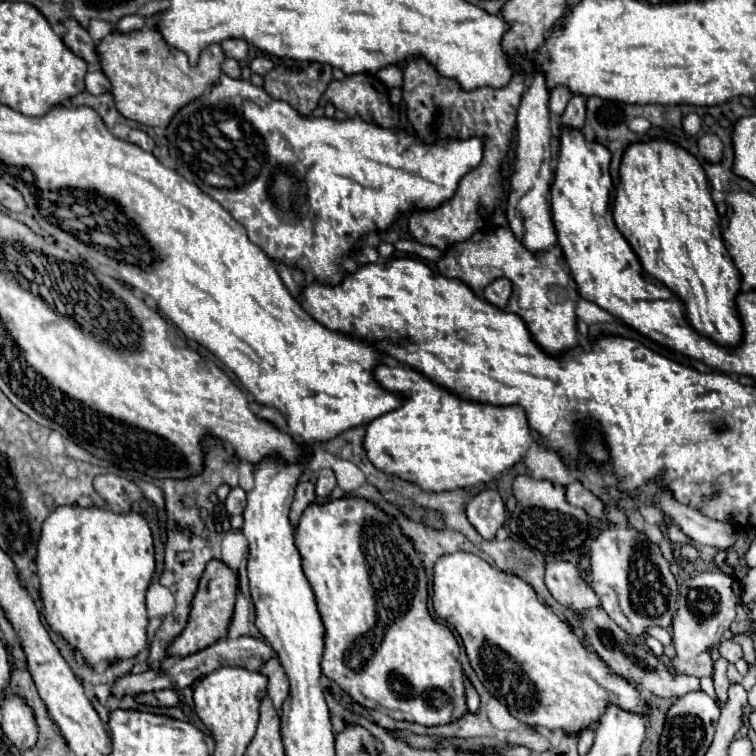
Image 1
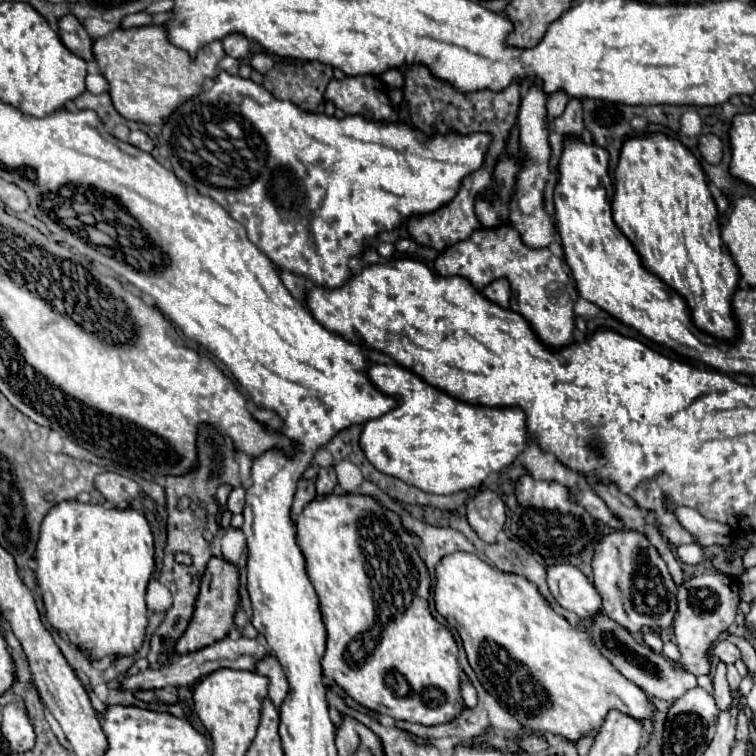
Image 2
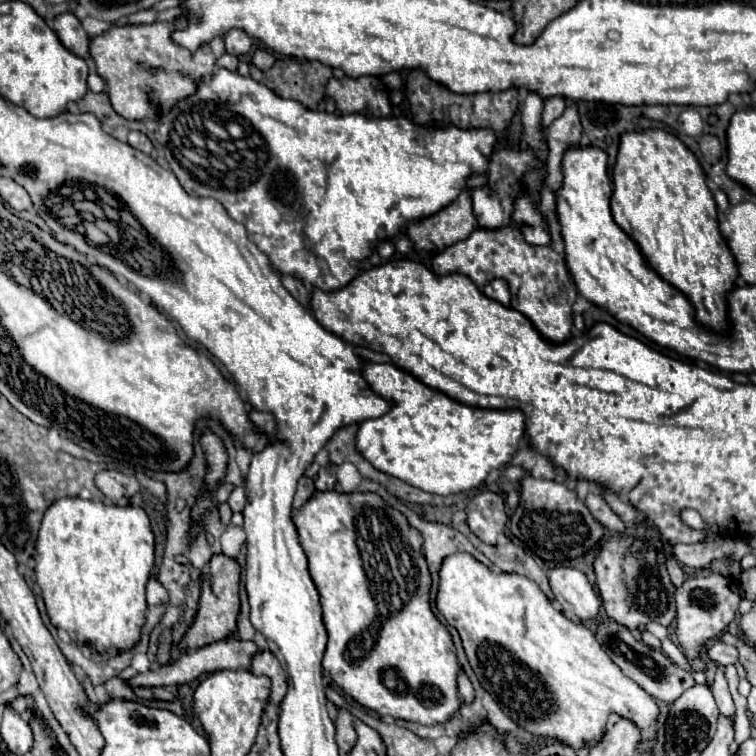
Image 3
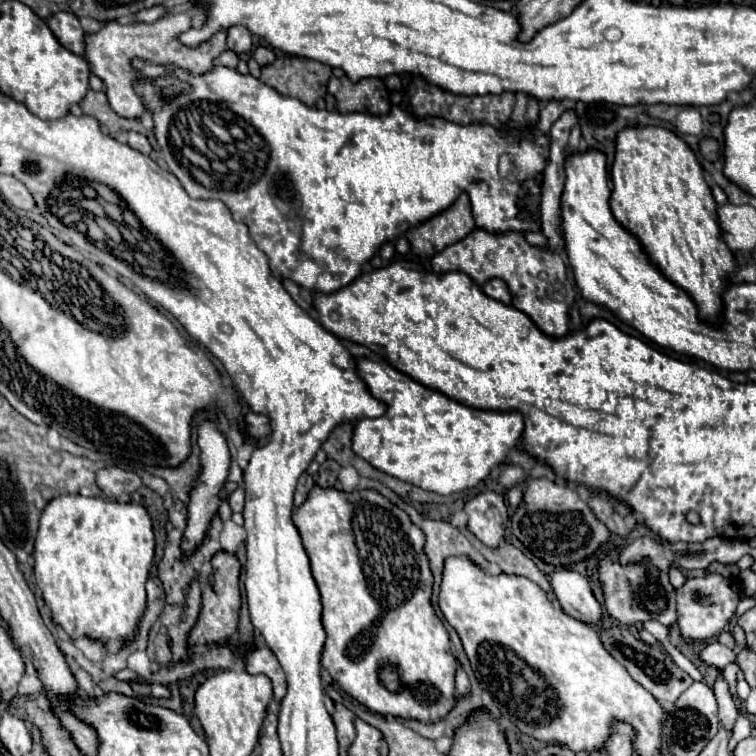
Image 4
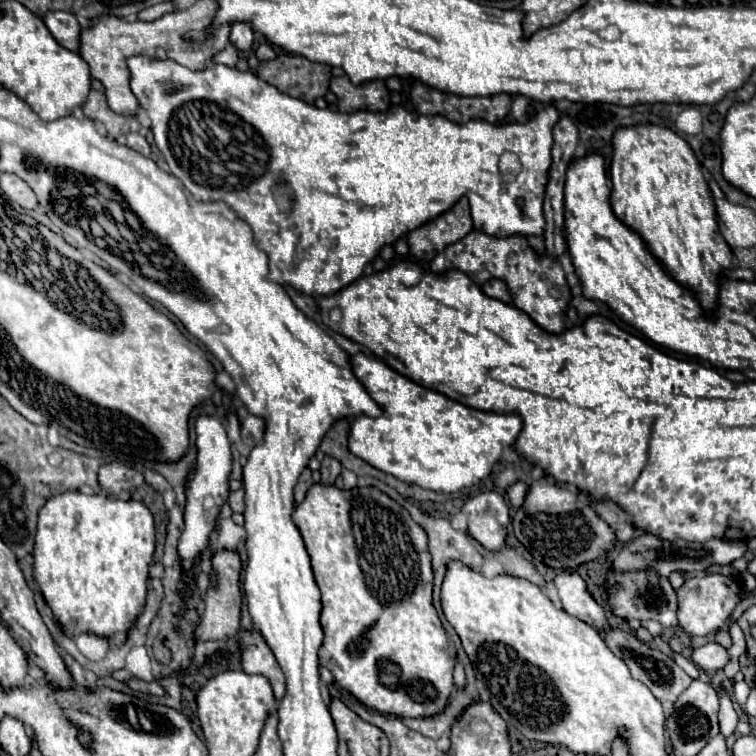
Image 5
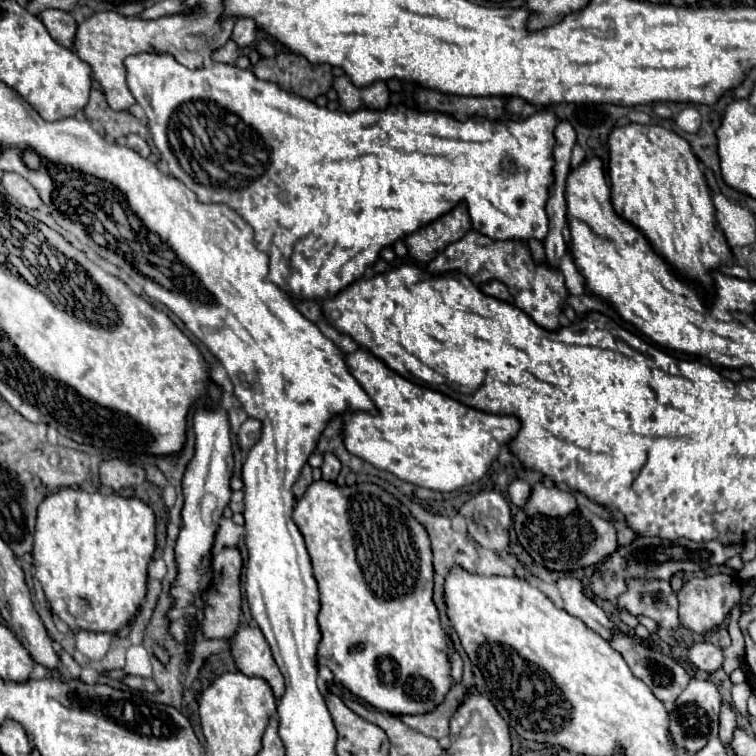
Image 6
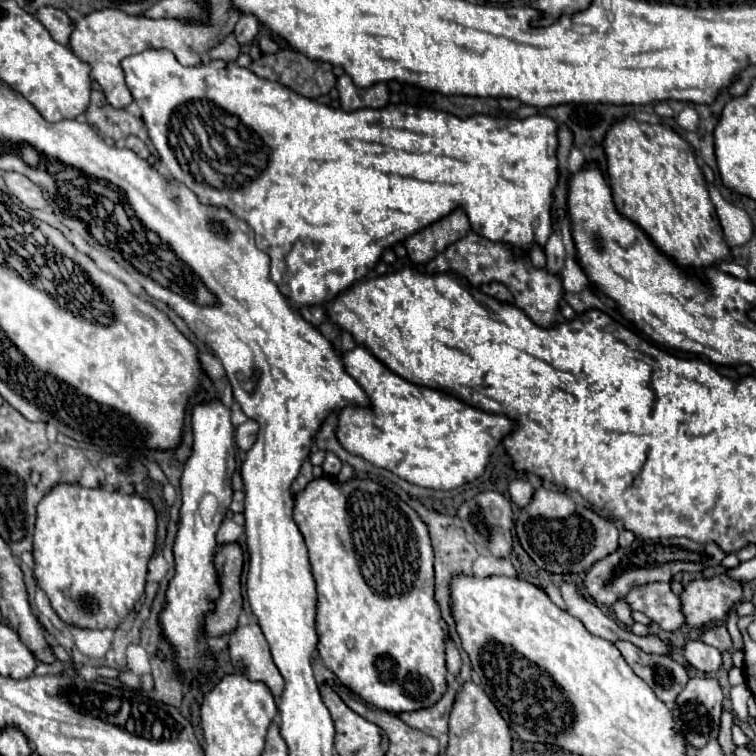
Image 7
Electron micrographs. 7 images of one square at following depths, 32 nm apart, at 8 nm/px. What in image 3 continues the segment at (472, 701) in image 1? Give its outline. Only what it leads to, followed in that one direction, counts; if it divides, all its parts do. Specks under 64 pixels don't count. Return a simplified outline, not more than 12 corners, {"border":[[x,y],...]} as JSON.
{"border":[[464,670],[458,674],[458,694],[474,700],[474,690]]}

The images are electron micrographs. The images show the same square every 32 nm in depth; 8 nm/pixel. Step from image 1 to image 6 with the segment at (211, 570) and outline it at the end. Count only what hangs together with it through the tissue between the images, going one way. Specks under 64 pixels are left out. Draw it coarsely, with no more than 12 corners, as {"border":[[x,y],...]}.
{"border":[[236,546],[212,558],[214,589],[200,630],[230,638],[240,624],[242,556]]}

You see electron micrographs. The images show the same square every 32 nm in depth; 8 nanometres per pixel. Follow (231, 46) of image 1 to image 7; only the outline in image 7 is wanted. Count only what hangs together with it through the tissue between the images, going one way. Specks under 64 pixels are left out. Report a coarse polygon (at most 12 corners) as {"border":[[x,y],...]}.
{"border":[[242,14],[234,26],[240,44],[252,44],[260,30],[254,14]]}

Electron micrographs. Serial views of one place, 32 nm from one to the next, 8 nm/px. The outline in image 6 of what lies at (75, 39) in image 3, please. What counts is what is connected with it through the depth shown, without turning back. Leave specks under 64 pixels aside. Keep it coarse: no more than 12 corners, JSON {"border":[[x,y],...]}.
{"border":[[46,8],[38,18],[58,44],[72,48],[76,20]]}

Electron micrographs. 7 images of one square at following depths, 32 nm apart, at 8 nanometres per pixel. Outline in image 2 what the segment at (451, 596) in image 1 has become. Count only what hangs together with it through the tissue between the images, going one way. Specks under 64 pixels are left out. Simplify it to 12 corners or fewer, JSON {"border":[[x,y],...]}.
{"border":[[454,552],[436,610],[522,724],[578,744],[656,706],[538,586]]}

